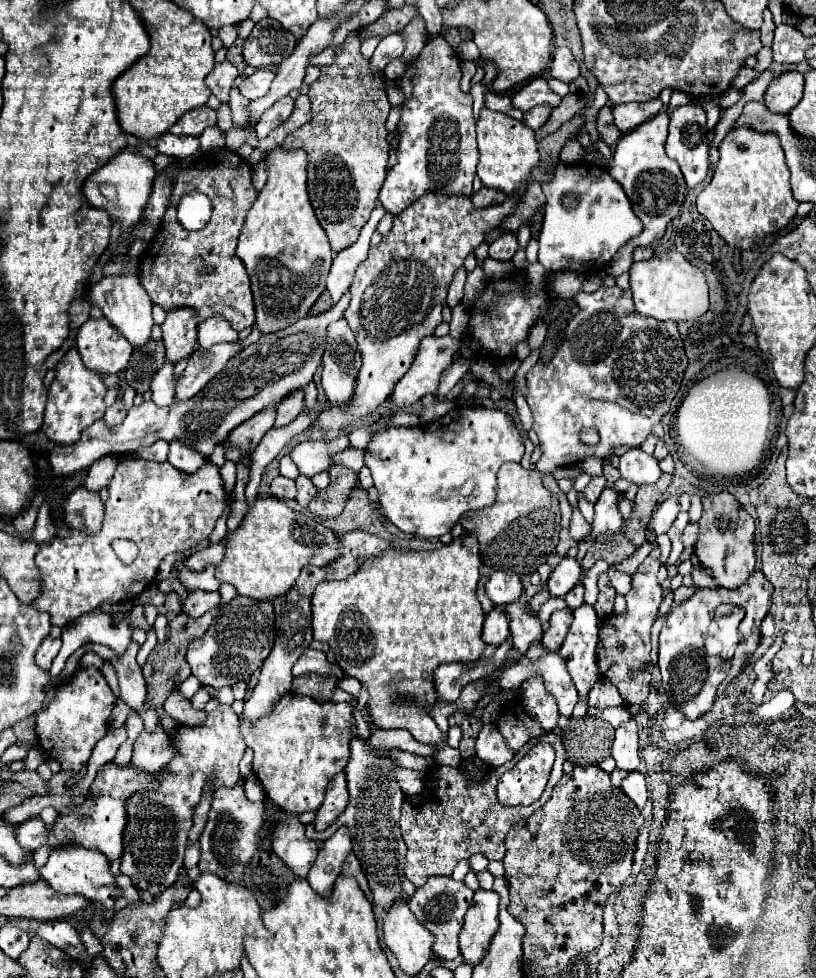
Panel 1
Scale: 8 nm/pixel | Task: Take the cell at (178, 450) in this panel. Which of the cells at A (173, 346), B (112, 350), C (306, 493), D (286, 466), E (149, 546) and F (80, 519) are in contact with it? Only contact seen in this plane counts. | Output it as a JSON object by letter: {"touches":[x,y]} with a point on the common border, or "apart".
{"A":"apart","B":"apart","C":"apart","D":"apart","E":{"touches":[185,471]},"F":"apart"}

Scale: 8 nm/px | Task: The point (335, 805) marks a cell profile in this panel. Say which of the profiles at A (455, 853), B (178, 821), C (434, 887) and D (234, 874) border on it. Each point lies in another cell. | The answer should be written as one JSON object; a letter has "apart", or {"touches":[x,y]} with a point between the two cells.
{"A":"apart","B":"apart","C":"apart","D":"apart"}

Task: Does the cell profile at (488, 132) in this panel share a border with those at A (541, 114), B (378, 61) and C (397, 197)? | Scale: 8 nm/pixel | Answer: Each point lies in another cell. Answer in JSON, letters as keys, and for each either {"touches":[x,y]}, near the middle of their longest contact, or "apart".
{"A":{"touches":[527,125]},"B":"apart","C":{"touches":[476,147]}}

